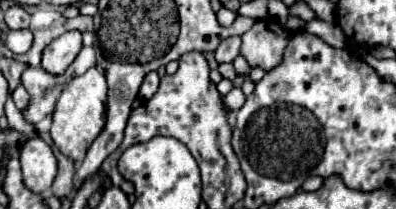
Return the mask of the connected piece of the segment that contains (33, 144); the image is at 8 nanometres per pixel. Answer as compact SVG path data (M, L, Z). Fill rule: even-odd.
M33 137L21 147L21 169L23 183L33 193L43 193L53 185L57 175L57 159L53 149L41 139Z

